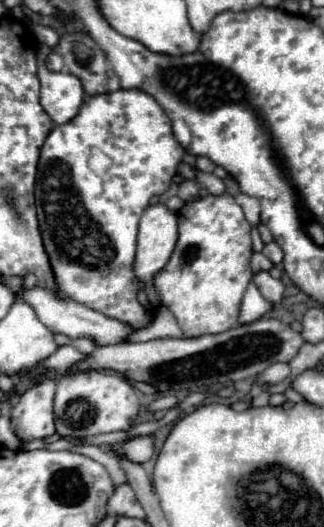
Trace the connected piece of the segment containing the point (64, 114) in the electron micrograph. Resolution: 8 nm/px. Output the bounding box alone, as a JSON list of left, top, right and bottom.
[39,65,83,125]

